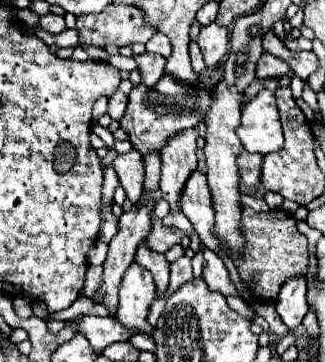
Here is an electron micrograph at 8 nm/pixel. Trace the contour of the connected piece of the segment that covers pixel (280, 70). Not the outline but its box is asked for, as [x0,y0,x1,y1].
[256,52,290,80]

